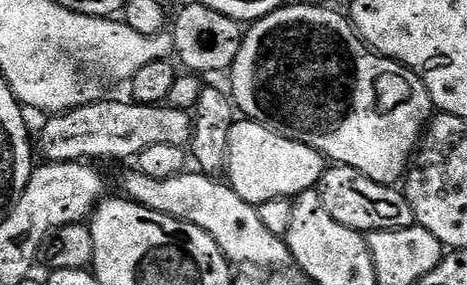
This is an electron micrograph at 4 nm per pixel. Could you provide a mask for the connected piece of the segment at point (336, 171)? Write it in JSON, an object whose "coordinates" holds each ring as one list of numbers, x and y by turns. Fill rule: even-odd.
{"coordinates":[[330,165,315,188,323,200,323,208,327,208,339,224,352,230,402,230,414,225,413,209,400,189,379,184,350,166]]}

